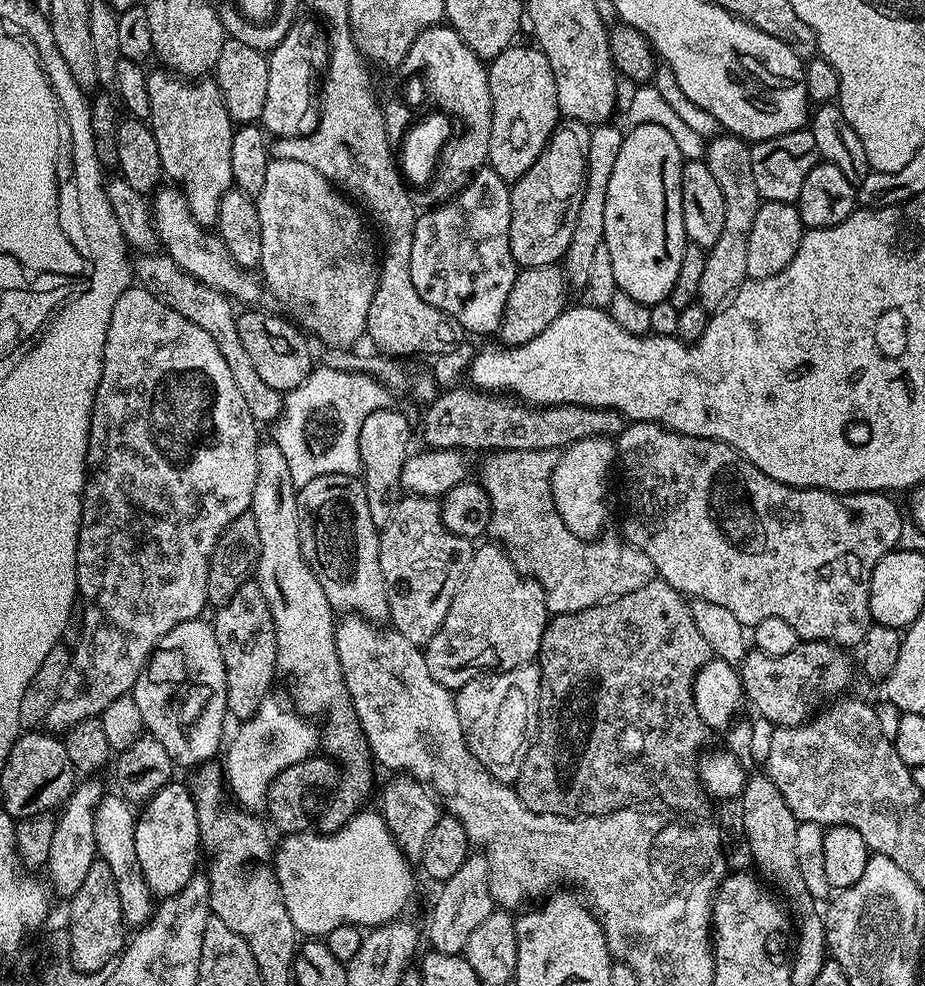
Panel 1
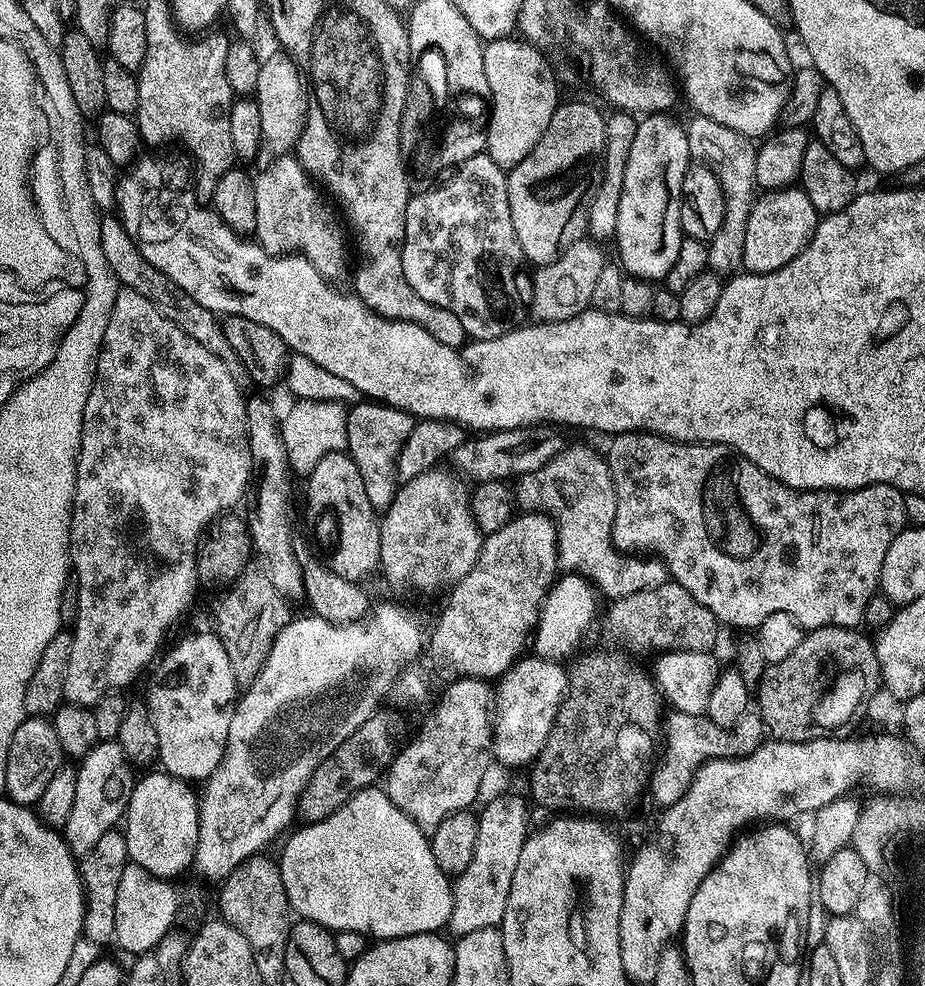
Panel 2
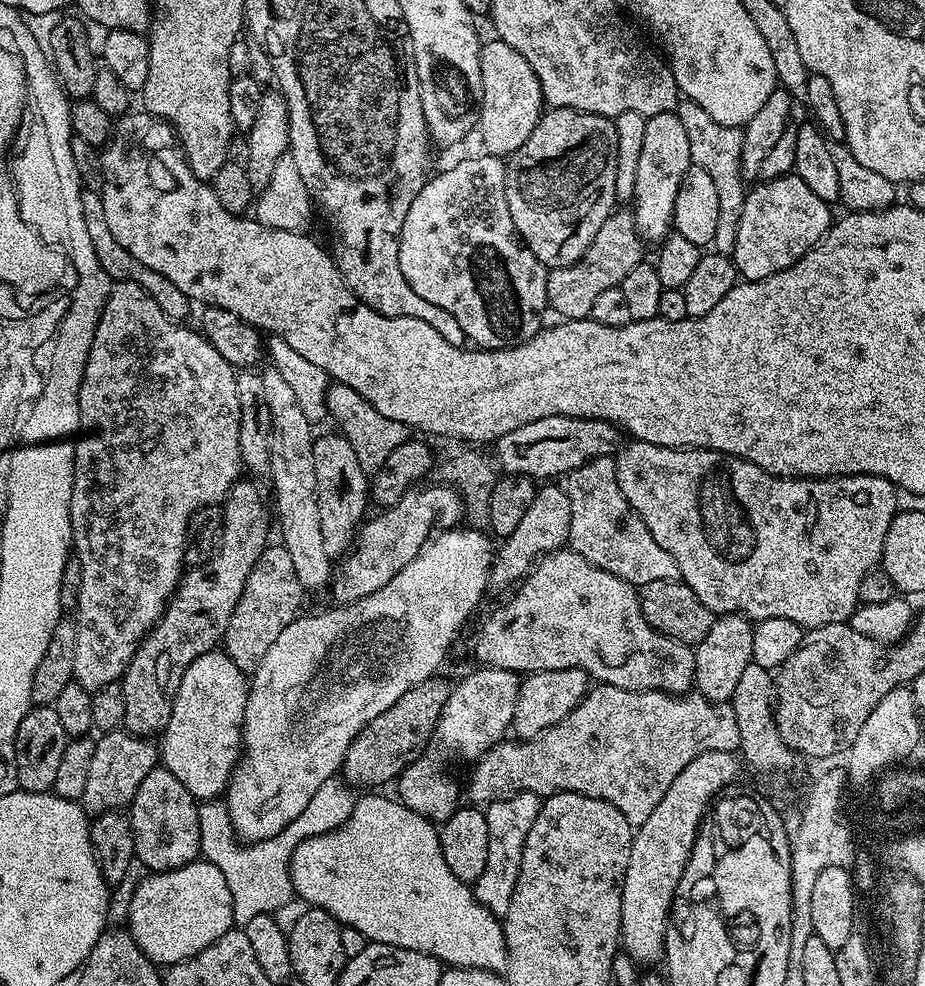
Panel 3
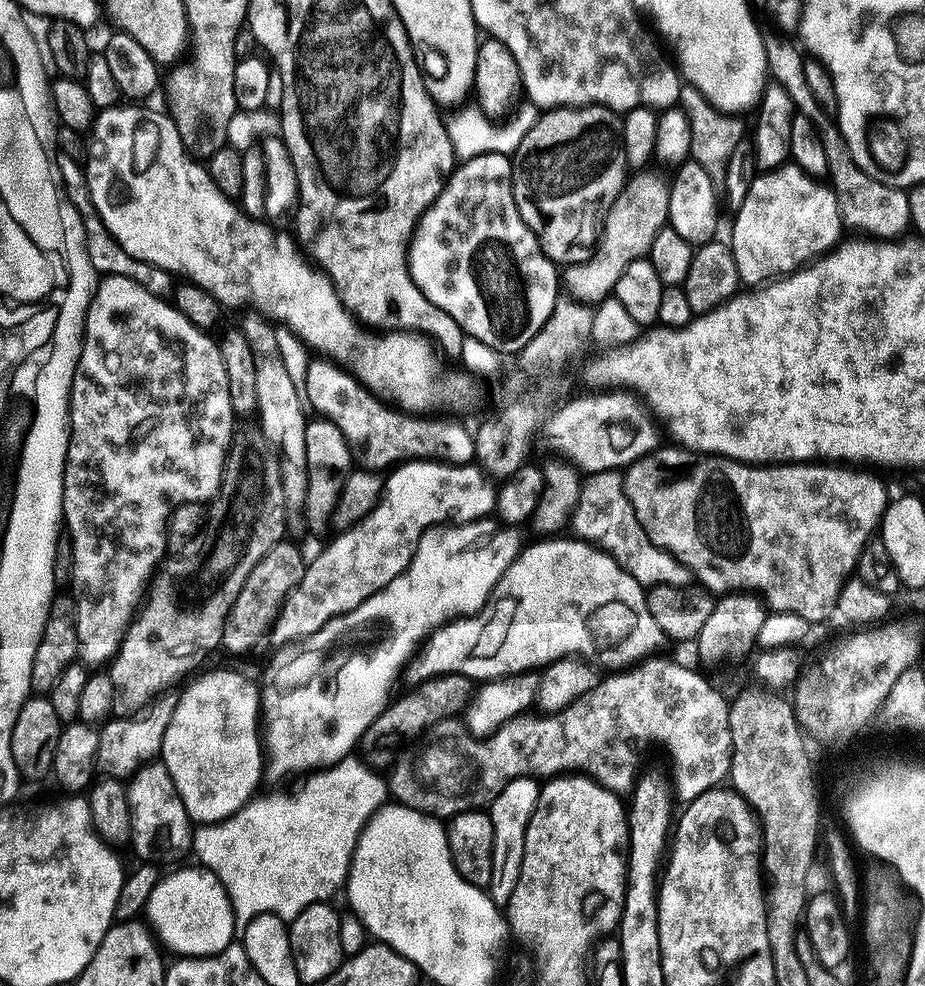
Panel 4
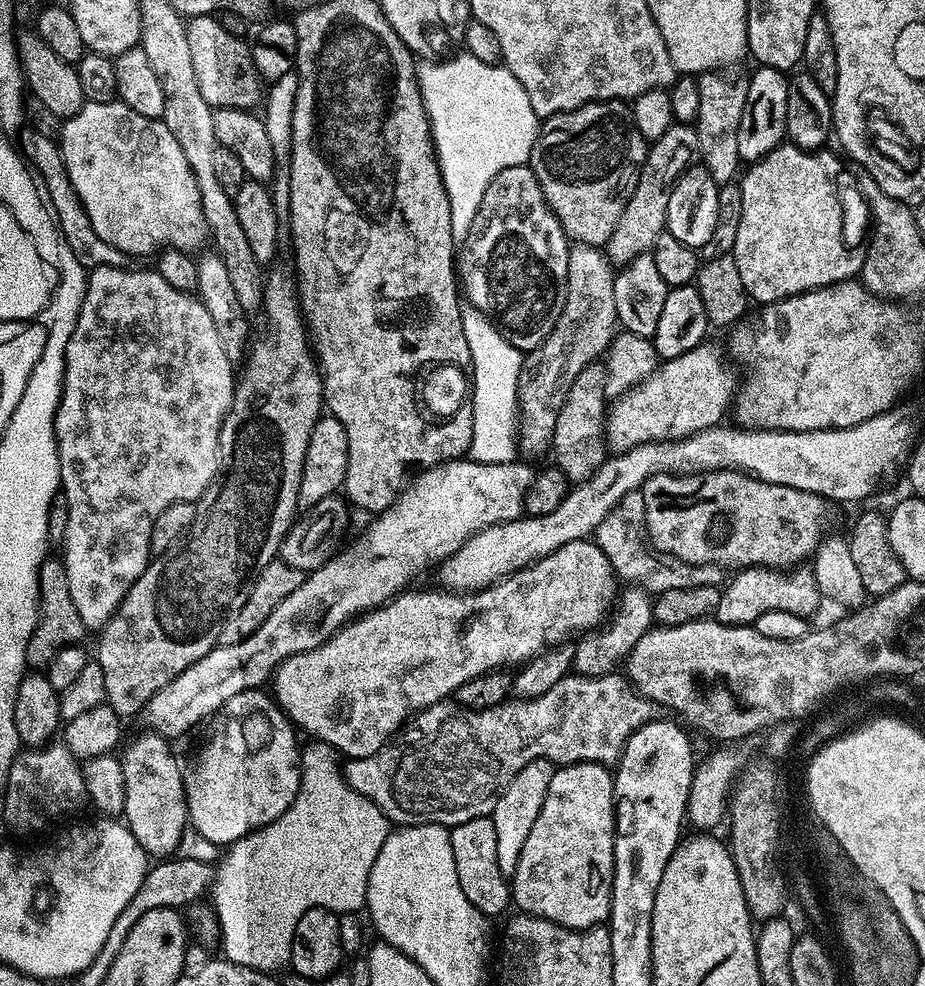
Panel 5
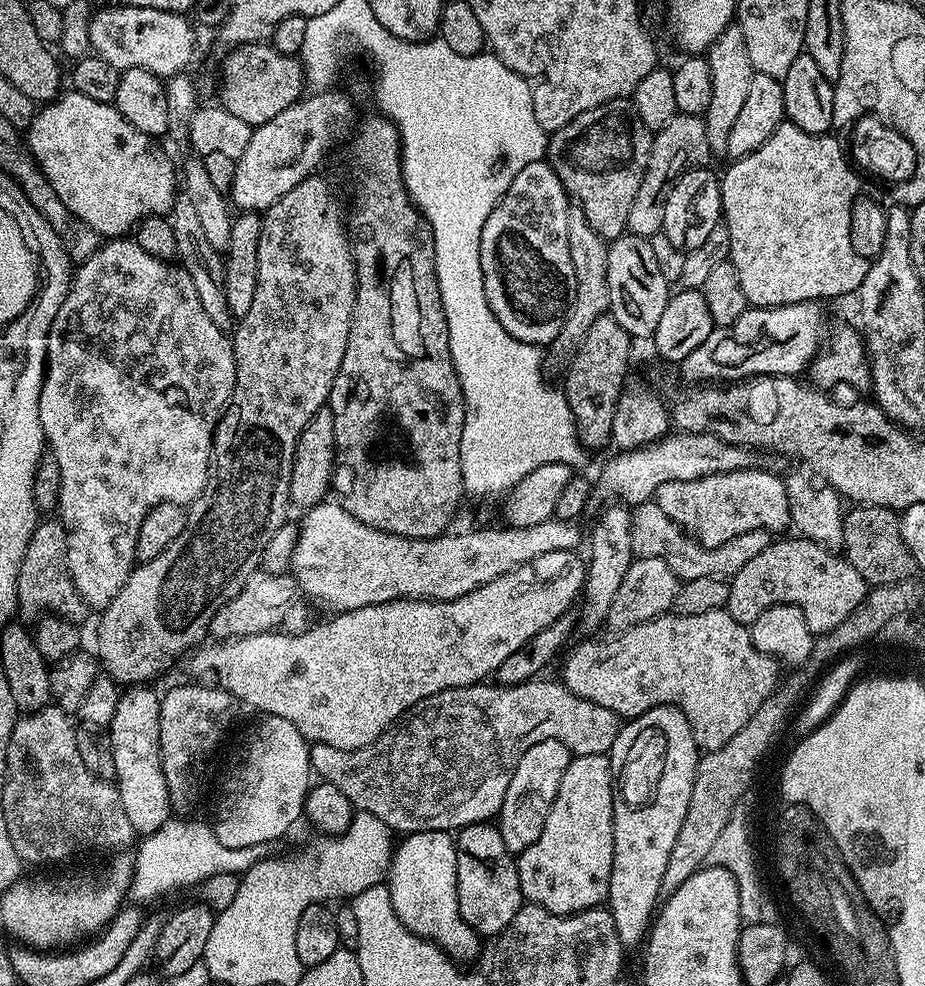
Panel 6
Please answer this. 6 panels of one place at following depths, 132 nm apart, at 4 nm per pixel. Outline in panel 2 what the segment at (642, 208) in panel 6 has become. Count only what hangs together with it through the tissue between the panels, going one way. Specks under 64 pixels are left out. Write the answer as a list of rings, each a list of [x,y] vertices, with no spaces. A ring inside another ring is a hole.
[[[588,238],[575,240],[557,260],[535,269],[532,292],[530,288],[530,316],[533,321],[557,324],[559,320],[589,311],[598,274],[602,274],[606,263],[606,257],[600,248],[603,247],[599,243]]]

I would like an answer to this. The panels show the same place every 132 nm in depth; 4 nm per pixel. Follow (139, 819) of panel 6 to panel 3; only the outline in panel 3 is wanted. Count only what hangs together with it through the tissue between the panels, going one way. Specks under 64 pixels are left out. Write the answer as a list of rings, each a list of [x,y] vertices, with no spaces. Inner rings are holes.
[[[157,766],[142,778],[142,786],[138,786],[130,805],[130,819],[135,859],[139,863],[141,860],[153,873],[186,867],[197,859],[195,856],[201,855],[198,802],[168,768]]]

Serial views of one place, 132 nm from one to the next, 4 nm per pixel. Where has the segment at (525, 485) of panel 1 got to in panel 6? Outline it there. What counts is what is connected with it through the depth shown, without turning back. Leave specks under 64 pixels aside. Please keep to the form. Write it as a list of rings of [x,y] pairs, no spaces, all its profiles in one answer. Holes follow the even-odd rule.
[[[655,499],[635,505],[631,509],[631,517],[633,557],[662,558],[662,562],[666,562],[666,566],[670,566],[670,570],[674,570],[674,574],[682,582],[711,576],[730,578],[738,570],[742,570],[742,566],[746,566],[750,558],[762,554],[762,550],[766,550],[766,546],[774,542],[773,533],[750,530],[746,534],[730,538],[730,542],[722,542],[722,546],[705,548],[693,536],[687,535],[683,528],[679,528],[670,518],[666,518],[666,514],[662,514],[662,506],[658,506]]]

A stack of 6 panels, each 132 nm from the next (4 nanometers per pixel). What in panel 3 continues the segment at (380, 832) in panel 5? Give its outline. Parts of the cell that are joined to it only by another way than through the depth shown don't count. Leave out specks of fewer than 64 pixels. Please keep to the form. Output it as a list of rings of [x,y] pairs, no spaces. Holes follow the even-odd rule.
[[[333,778],[324,783],[310,798],[306,810],[290,822],[290,826],[283,828],[278,834],[274,834],[265,840],[254,840],[251,842],[241,842],[230,822],[227,803],[224,802],[204,802],[199,805],[200,809],[200,851],[203,859],[209,865],[217,867],[222,872],[227,885],[230,888],[230,897],[233,899],[233,918],[237,925],[243,926],[250,921],[250,918],[257,917],[258,914],[271,913],[276,914],[279,908],[287,906],[291,900],[294,900],[292,890],[292,879],[288,867],[294,863],[297,848],[305,842],[312,842],[317,838],[323,838],[328,833],[333,832],[335,828],[340,828],[346,822],[346,818],[354,810],[358,796],[355,791],[343,779]]]

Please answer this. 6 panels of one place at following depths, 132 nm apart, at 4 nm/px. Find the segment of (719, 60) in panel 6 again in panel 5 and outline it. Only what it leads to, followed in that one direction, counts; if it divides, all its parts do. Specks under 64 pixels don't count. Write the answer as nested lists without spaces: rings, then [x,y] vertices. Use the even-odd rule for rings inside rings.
[[[740,70],[701,72],[695,77],[698,86],[698,114],[694,127],[698,134],[698,160],[710,178],[714,178],[717,186],[733,183],[742,168],[738,154],[738,121],[742,119],[742,106],[746,106],[748,76],[736,71]]]

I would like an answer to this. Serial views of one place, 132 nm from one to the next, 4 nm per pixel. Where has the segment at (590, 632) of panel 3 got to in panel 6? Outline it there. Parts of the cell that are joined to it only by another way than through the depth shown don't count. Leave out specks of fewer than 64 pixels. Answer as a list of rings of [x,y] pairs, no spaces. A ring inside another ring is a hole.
[[[554,550],[478,586],[478,590],[474,590],[470,594],[462,594],[453,600],[391,600],[374,606],[362,606],[358,610],[333,615],[329,624],[316,624],[313,628],[298,633],[297,636],[287,636],[284,630],[273,630],[253,636],[240,636],[236,640],[208,642],[197,647],[187,657],[187,660],[189,659],[188,672],[192,675],[189,677],[193,681],[203,682],[209,686],[217,684],[219,687],[225,688],[237,701],[245,700],[250,707],[257,708],[260,714],[286,718],[286,722],[293,724],[302,733],[305,740],[312,744],[325,744],[334,746],[338,750],[353,752],[375,742],[386,729],[392,727],[409,708],[418,702],[422,702],[442,690],[465,688],[471,684],[487,681],[496,673],[498,666],[502,666],[502,662],[506,658],[510,658],[510,654],[514,654],[514,650],[518,650],[518,646],[522,646],[522,642],[530,642],[530,638],[534,638],[534,634],[538,634],[538,630],[546,630],[546,626],[550,626],[550,622],[562,618],[562,614],[569,612],[581,595],[586,575],[585,561],[583,559],[580,561],[578,557],[576,552]]]

